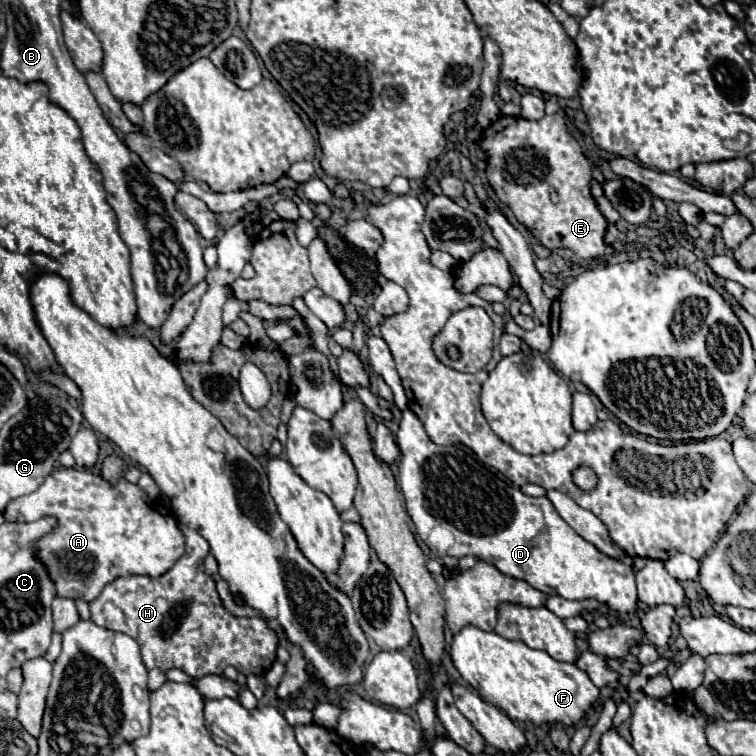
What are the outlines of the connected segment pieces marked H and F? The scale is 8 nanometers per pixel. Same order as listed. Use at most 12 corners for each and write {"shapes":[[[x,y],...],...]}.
{"shapes":[[[207,540],[159,578],[117,578],[91,622],[131,636],[147,670],[267,672],[277,634],[233,616]],[[465,626],[451,660],[511,720],[575,724],[599,688],[575,664]]]}

